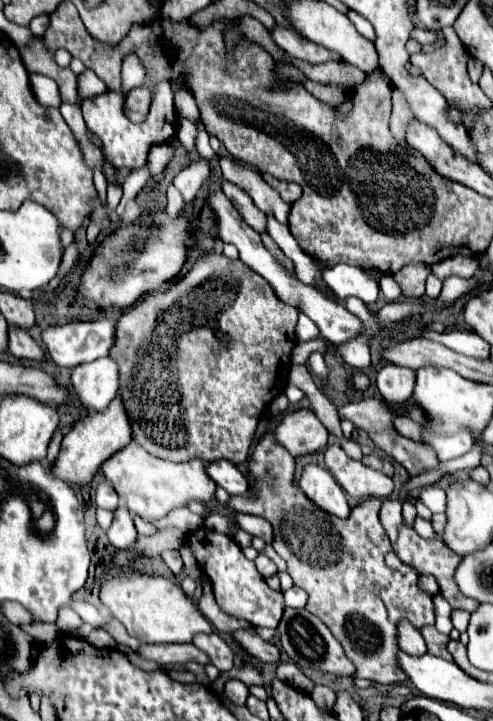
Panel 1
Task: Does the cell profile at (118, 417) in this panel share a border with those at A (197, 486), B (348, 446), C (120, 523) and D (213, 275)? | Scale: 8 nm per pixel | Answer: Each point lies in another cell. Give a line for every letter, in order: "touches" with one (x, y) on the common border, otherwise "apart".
A: touches (114, 453)
B: apart
C: apart
D: touches (128, 415)

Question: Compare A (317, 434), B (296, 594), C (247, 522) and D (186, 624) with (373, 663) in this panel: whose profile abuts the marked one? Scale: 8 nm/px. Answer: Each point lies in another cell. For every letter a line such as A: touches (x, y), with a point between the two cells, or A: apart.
A: touches (282, 446)
B: touches (305, 591)
C: touches (261, 517)
D: apart

